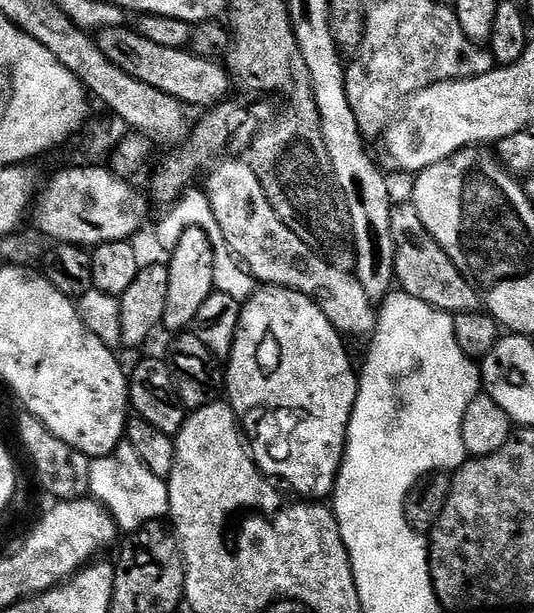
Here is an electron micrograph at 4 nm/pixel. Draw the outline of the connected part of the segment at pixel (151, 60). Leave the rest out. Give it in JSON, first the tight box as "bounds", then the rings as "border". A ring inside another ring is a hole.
{"bounds":[100,29,208,106],"border":[[[125,29],[116,30],[113,32],[106,32],[106,33],[103,33],[103,35],[104,35],[103,38],[100,38],[100,45],[102,50],[105,52],[105,54],[107,54],[107,56],[109,56],[111,62],[114,62],[116,65],[118,65],[118,67],[120,67],[124,72],[128,72],[128,76],[132,76],[136,80],[140,80],[144,84],[148,84],[149,86],[151,86],[152,88],[156,88],[160,92],[168,92],[168,96],[172,96],[173,98],[175,98],[175,100],[183,104],[187,104],[188,106],[189,104],[192,106],[198,106],[201,104],[202,102],[202,73],[205,72],[206,64],[208,64],[207,59],[205,57],[198,57],[194,54],[190,54],[186,50],[177,50],[176,48],[166,48],[161,44],[154,44],[151,39],[146,39],[145,36],[135,32],[127,32]]]}

